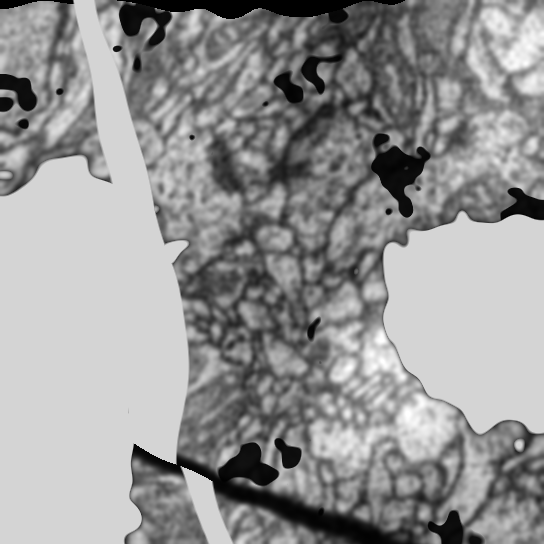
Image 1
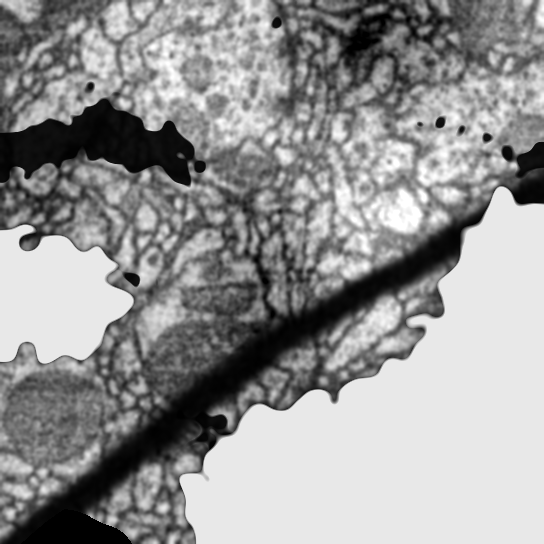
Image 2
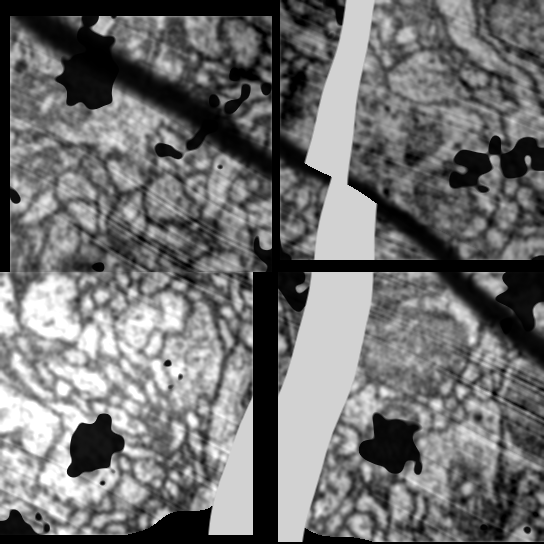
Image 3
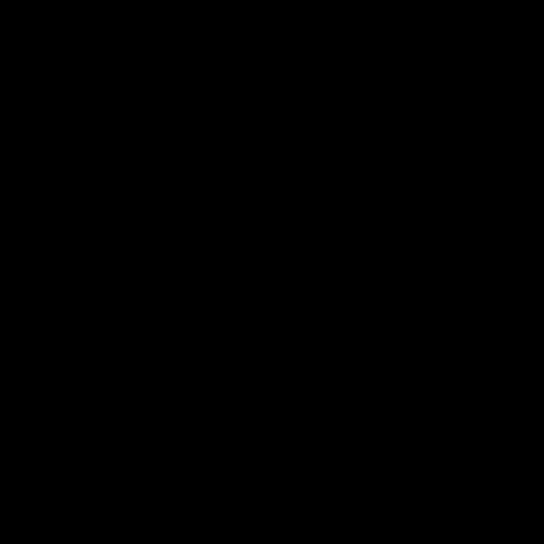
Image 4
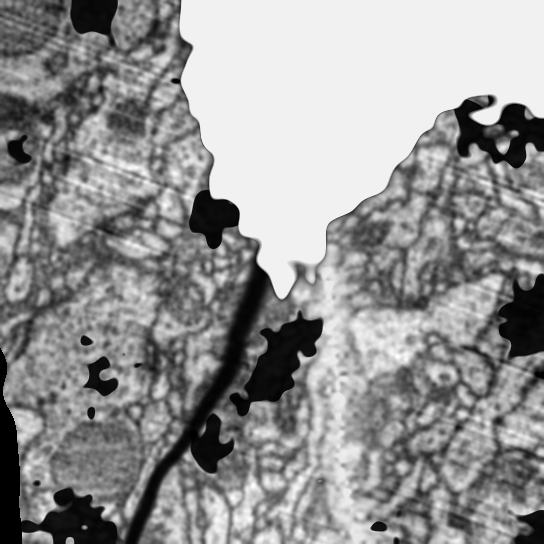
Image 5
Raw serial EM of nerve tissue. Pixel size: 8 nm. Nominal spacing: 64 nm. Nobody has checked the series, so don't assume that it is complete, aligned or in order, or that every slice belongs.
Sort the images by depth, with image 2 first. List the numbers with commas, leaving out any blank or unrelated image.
2, 3, 1, 5

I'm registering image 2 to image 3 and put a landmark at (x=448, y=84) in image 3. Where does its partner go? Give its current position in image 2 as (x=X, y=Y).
(x=170, y=16)

